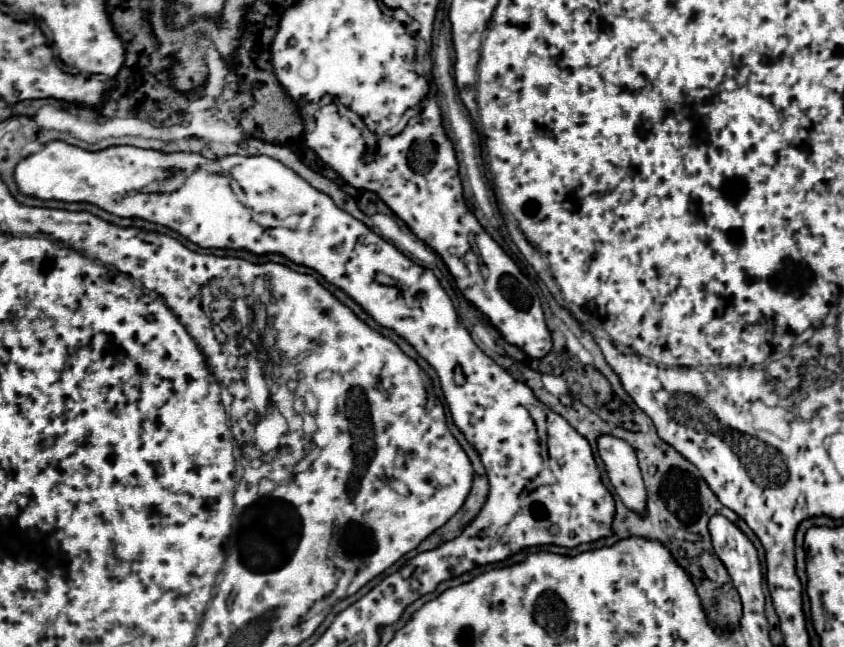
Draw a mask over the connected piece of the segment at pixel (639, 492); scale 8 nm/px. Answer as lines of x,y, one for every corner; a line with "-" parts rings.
602,435
598,439
598,451
606,465
608,477
616,493
624,501
624,505
630,511
644,515
646,513
646,487
644,487
638,459
632,447
622,439

